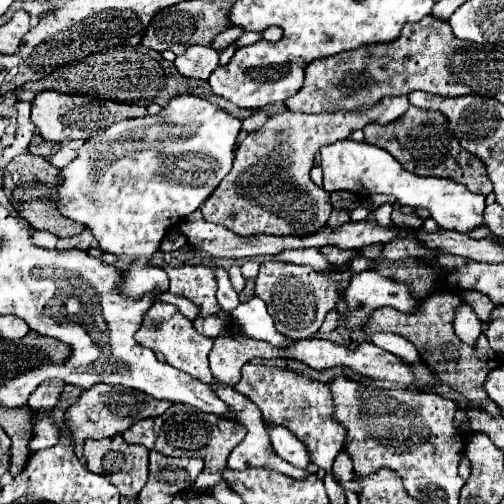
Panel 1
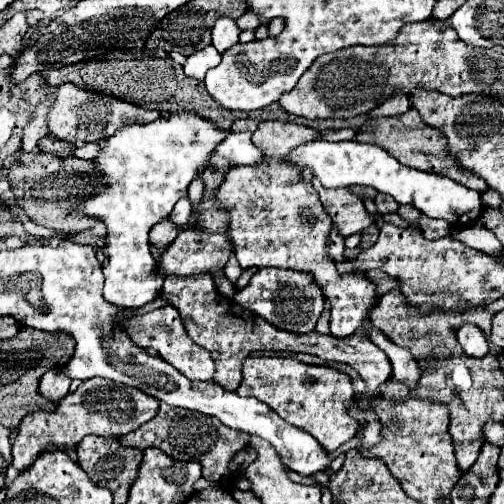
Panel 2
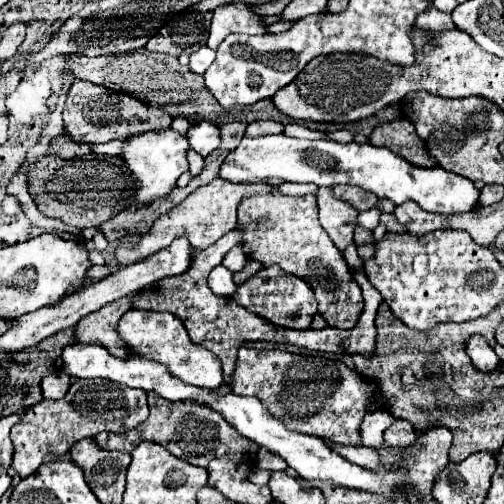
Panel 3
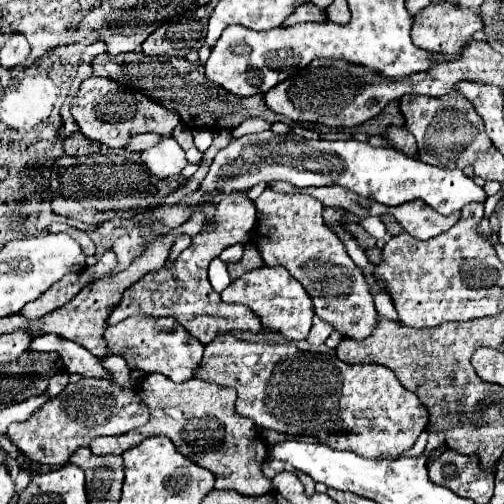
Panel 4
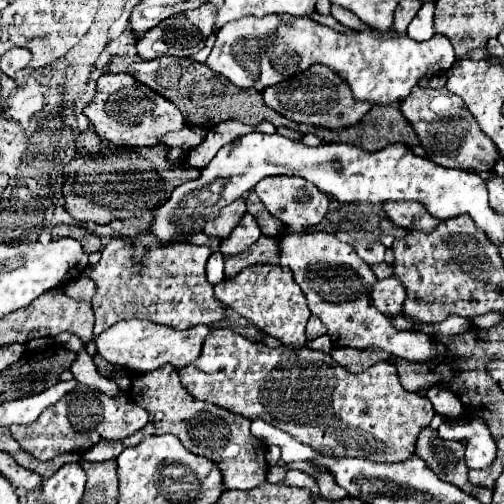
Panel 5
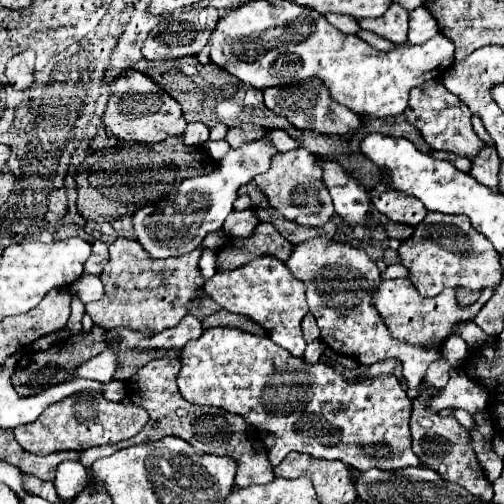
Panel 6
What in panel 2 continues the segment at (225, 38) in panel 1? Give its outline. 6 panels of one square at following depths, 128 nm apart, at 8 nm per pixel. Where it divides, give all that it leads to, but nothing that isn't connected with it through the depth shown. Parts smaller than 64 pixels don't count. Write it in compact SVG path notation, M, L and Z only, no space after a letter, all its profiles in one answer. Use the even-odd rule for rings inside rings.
M246 12L244 16L240 16L236 20L236 26L240 30L254 30L254 28L258 28L258 16L254 12Z

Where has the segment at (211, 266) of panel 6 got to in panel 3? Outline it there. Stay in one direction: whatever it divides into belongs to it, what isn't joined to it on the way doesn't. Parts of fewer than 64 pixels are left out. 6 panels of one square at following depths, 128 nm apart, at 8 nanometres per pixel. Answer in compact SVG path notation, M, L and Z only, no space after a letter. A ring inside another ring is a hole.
M216 266L208 276L208 286L218 296L232 296L236 292L236 284L232 280L232 272L224 266Z

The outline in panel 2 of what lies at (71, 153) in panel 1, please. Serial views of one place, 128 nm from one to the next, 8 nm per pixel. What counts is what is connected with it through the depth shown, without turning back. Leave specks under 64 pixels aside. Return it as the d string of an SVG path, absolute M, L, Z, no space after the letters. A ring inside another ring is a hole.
M90 142L90 144L80 144L80 146L74 150L74 154L72 154L72 156L76 156L76 158L86 158L86 160L92 160L92 158L96 156L96 152L100 152L98 144L96 144L96 142Z

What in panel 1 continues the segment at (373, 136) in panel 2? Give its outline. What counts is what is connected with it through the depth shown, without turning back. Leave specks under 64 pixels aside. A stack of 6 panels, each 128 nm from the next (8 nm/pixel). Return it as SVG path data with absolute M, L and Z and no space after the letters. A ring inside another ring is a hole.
M410 106L404 112L404 116L400 116L392 124L386 124L386 126L368 124L364 128L364 134L366 134L368 144L384 148L402 164L404 170L414 172L416 176L450 178L454 182L468 186L476 194L490 194L492 192L492 182L486 174L486 166L480 164L480 160L476 160L474 154L466 152L458 144L452 130L448 128L448 120L438 110L422 110L422 108Z

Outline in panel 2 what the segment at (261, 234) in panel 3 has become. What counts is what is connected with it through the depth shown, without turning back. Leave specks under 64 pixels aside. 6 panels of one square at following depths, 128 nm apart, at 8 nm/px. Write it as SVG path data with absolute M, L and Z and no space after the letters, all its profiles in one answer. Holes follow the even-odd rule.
M260 122L258 130L252 134L252 144L264 152L264 162L256 166L230 168L218 188L218 200L214 206L228 212L230 236L236 244L236 258L240 266L276 266L312 274L332 306L330 332L332 336L344 338L358 328L364 328L366 314L374 308L378 296L376 286L366 276L338 276L326 246L332 220L324 212L320 196L312 184L302 180L302 172L298 168L288 164L288 152L296 146L318 140L318 136L320 130L296 122Z

